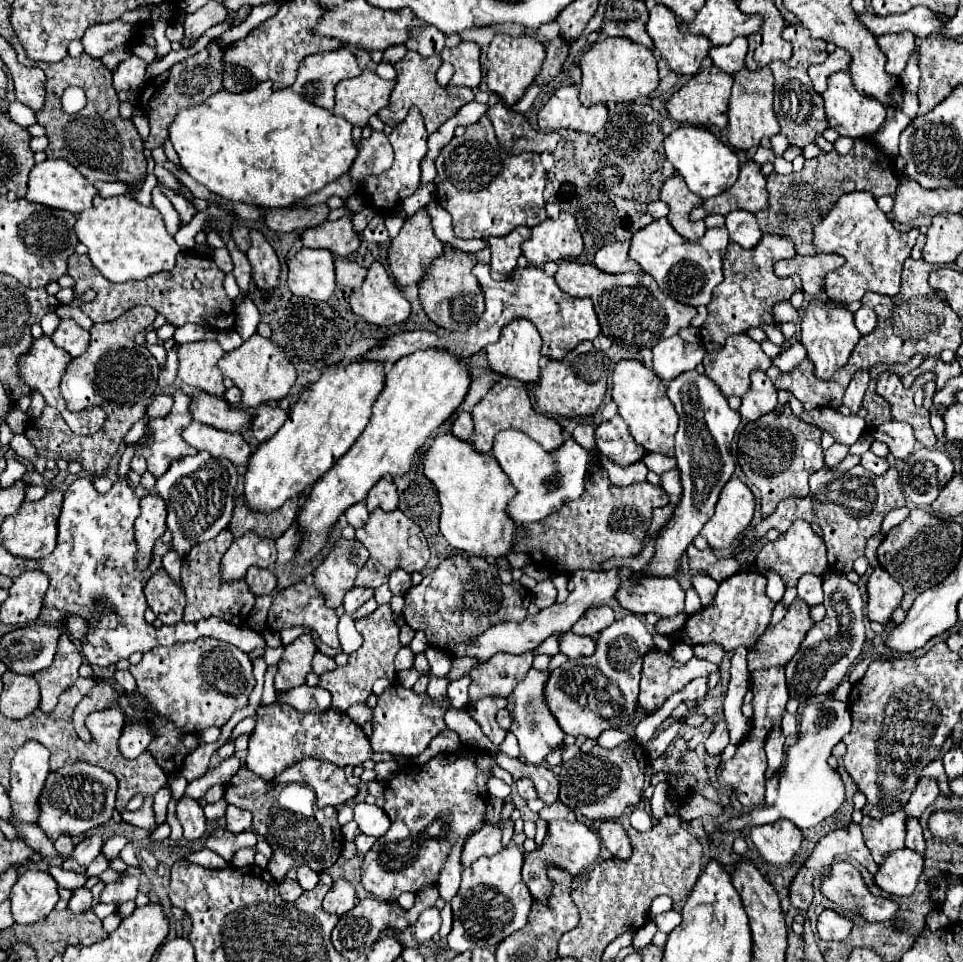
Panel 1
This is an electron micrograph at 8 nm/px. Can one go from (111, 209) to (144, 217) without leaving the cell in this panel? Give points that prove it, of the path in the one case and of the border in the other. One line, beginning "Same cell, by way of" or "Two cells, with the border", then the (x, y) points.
Same cell, by way of (141, 209)

